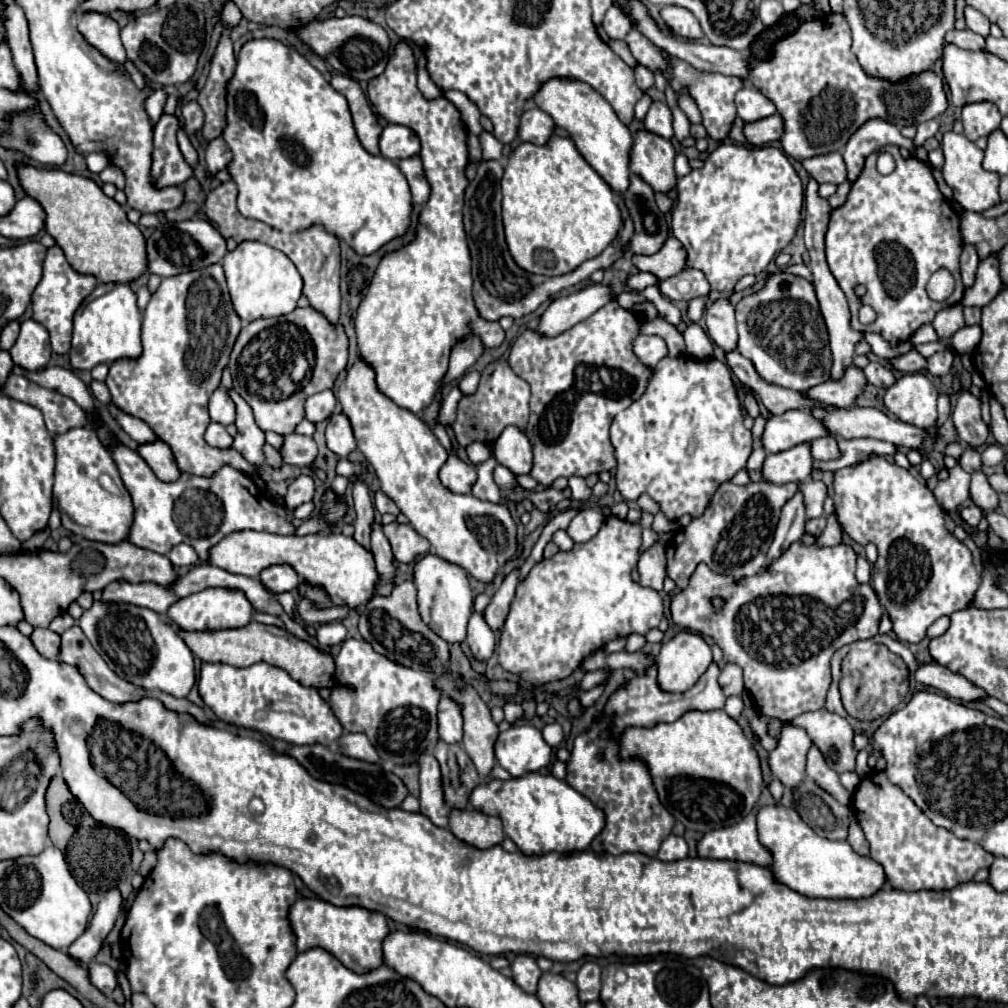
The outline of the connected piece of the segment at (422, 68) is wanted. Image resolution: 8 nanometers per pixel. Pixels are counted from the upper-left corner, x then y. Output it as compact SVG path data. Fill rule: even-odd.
M426 45L418 47L418 89L424 93L426 99L434 99L440 97L442 91L434 85L434 81L430 81L430 75L426 73L426 57L422 57L422 53L426 53Z

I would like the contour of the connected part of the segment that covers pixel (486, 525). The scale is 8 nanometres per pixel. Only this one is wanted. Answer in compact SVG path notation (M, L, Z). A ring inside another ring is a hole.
M358 357L358 361L346 371L346 379L340 385L338 391L338 401L342 405L342 411L352 423L354 437L358 443L358 449L364 453L364 457L372 463L376 477L380 481L380 489L398 505L398 509L408 517L410 525L430 541L432 553L438 555L440 559L454 563L462 567L468 575L482 583L492 583L498 569L506 565L506 561L516 553L518 541L516 541L516 523L504 503L488 503L480 501L474 495L456 495L448 491L440 479L438 471L448 459L448 451L438 443L434 437L432 429L414 413L408 409L398 407L390 397L386 397L378 385L376 385L376 373Z

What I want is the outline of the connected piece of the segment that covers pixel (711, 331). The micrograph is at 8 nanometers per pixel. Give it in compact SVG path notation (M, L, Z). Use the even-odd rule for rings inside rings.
M732 293L730 297L718 297L712 305L706 307L706 313L704 313L708 337L724 351L736 349L738 333L736 333L734 309L740 299L742 299L742 293Z

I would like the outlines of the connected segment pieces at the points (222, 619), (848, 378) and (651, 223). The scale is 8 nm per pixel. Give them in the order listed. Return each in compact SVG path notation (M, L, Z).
M204 589L200 593L192 593L190 597L178 599L168 609L168 619L186 631L202 631L202 629L230 629L244 627L250 623L254 607L246 601L244 593L238 589Z
M848 367L840 381L820 383L814 389L802 391L802 395L810 397L812 401L820 401L824 405L850 407L850 405L854 405L854 399L862 393L864 385L866 385L864 373L856 367Z
M630 175L630 187L620 193L620 197L634 223L630 249L644 255L656 253L668 239L668 223L666 215L658 209L654 201L654 189L638 175Z

